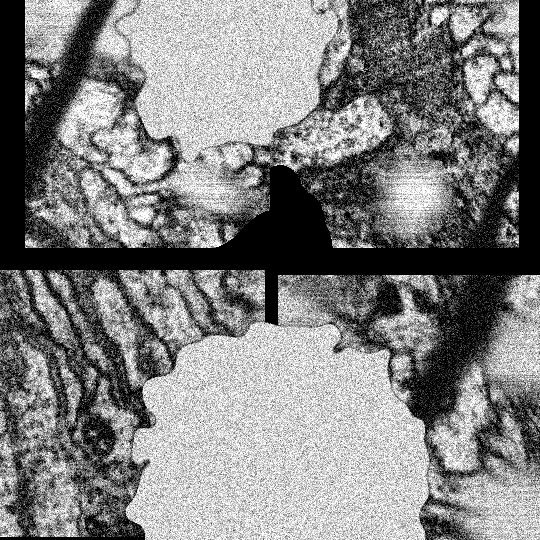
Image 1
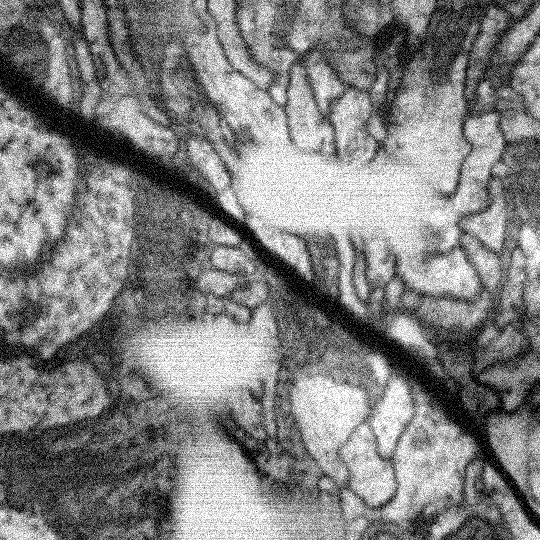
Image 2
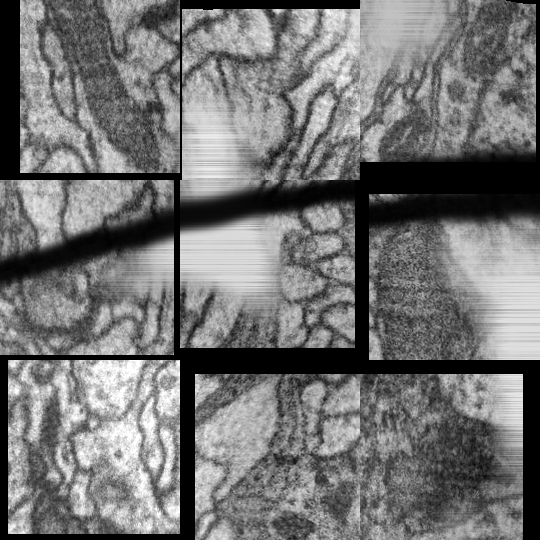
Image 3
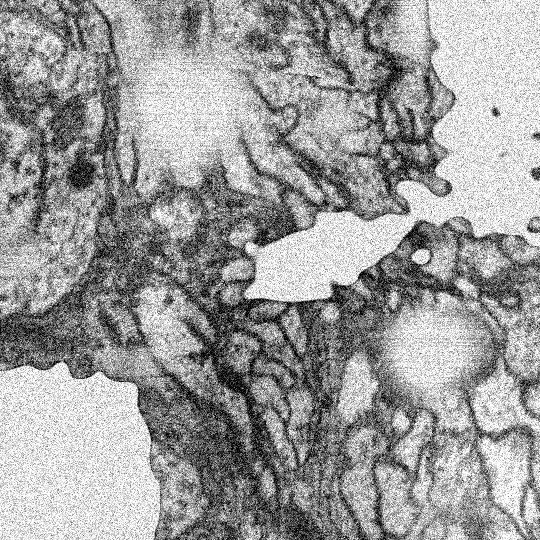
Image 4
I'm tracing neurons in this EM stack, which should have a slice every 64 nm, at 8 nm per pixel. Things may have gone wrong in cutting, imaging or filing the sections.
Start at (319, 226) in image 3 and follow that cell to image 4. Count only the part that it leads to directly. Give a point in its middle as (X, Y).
(243, 234)

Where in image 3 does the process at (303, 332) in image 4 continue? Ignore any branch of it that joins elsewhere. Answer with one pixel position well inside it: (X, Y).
(290, 336)

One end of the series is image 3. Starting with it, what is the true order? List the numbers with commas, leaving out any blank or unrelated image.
3, 1, 2, 4

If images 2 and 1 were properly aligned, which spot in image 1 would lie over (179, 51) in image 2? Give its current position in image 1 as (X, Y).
(147, 332)

